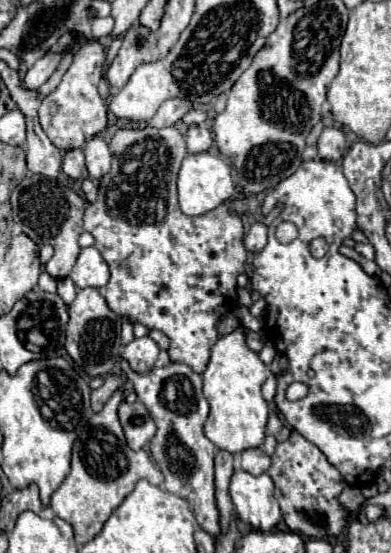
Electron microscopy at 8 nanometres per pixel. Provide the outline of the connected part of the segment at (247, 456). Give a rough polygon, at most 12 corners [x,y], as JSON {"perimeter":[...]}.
{"perimeter":[[262,449],[242,453],[242,469],[262,475],[270,467],[270,457]]}

